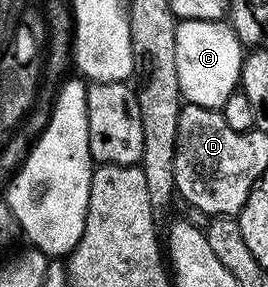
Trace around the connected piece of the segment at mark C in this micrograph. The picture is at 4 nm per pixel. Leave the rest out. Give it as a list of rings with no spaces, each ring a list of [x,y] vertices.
[[[183,20],[175,27],[180,95],[192,106],[219,110],[239,86],[245,47],[226,21]]]

